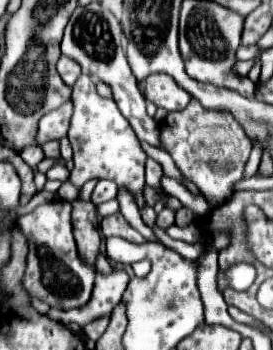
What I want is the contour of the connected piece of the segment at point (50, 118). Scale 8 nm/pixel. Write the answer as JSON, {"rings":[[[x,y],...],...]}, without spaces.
{"rings":[[[69,99],[59,109],[43,115],[39,121],[39,133],[37,133],[39,145],[43,145],[45,141],[51,141],[51,139],[63,139],[69,129],[71,113],[73,113],[73,101]]]}

